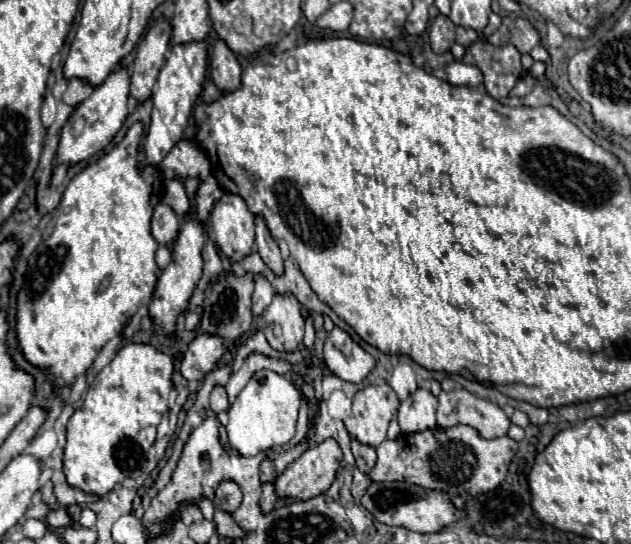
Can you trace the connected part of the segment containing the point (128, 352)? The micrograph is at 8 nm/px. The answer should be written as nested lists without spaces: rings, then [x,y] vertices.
[[[126,344],[118,350],[114,360],[102,368],[102,372],[94,378],[94,384],[88,388],[88,394],[80,406],[68,420],[68,442],[64,448],[64,476],[66,482],[78,490],[88,494],[106,496],[126,478],[140,474],[142,464],[146,462],[148,450],[154,446],[156,428],[166,412],[166,402],[172,390],[172,358],[158,352],[146,344]]]

